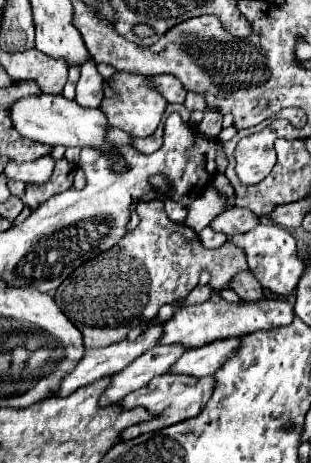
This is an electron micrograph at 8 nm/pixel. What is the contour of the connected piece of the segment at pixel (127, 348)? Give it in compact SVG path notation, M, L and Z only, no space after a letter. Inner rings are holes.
M150 325L134 341L124 339L102 349L88 349L84 357L78 361L78 365L62 379L62 385L52 395L66 397L74 393L78 387L90 385L98 381L100 377L122 371L128 363L132 363L136 357L146 353L146 349L152 349L160 335L162 335L162 325Z

